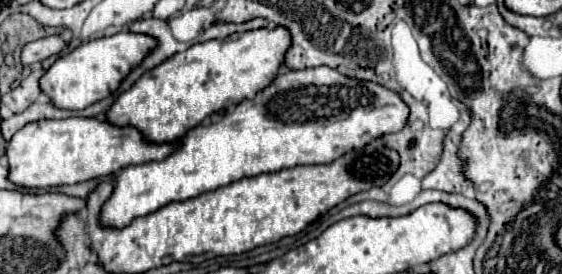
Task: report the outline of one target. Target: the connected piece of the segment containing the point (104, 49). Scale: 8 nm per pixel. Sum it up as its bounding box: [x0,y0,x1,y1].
[40,32,158,110]

